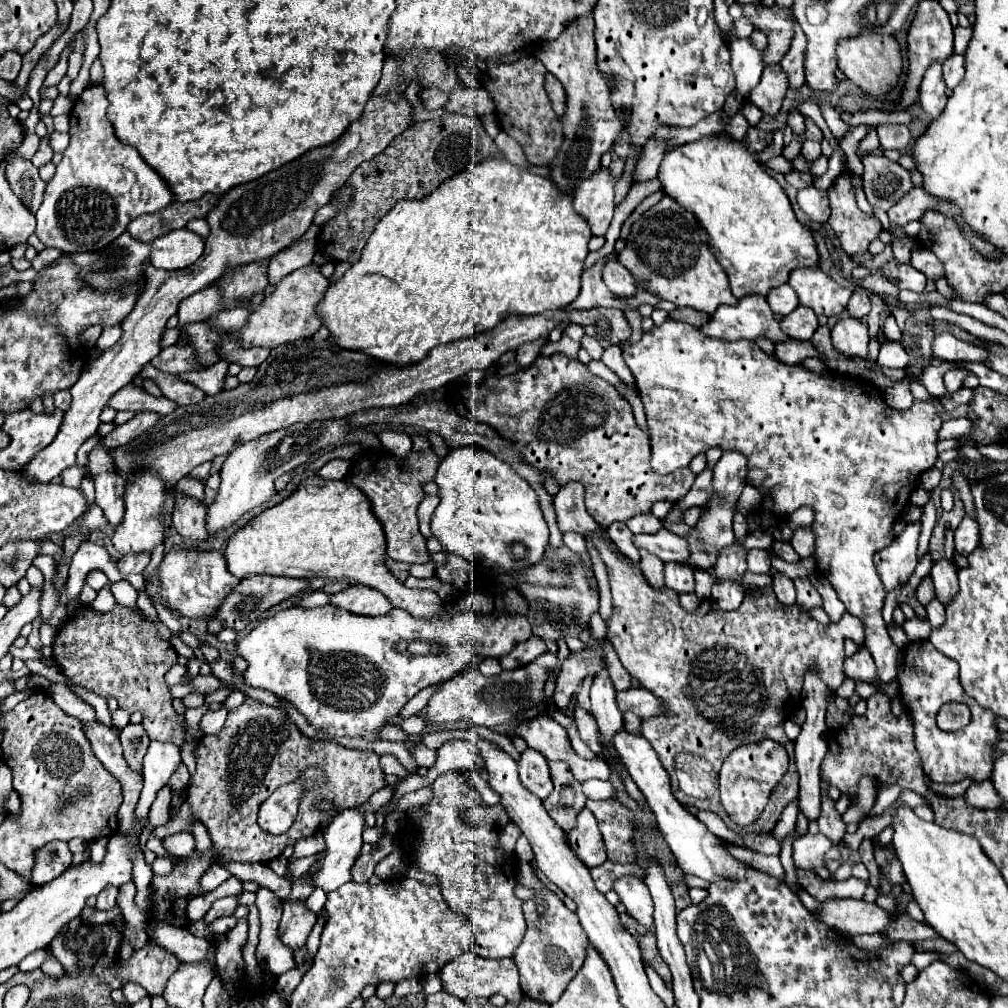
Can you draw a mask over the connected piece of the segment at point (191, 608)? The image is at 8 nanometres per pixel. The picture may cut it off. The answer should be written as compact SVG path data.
M173 549L165 555L161 563L161 591L159 597L177 613L189 619L213 619L215 609L221 601L237 587L239 579L235 579L225 563L225 557L217 551L181 551Z

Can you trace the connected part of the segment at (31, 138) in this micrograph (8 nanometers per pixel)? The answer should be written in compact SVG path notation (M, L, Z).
M33 133L33 135L25 135L25 139L23 139L23 143L19 145L19 151L17 151L17 155L21 155L21 157L33 157L35 155L35 151L37 151L37 147L39 147L39 137Z

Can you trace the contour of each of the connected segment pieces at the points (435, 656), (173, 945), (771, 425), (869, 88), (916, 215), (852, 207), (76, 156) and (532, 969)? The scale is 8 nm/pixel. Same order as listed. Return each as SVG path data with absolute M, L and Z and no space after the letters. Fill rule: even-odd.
M325 605L325 607L319 607L319 609L299 609L299 607L291 607L291 609L283 609L279 613L275 613L273 617L263 620L263 623L259 623L249 635L241 637L237 641L237 653L249 661L249 669L245 671L245 683L253 685L253 687L261 687L261 689L267 689L267 691L273 691L277 697L283 697L287 699L289 703L295 705L295 709L299 713L303 713L307 717L307 721L325 731L327 735L331 737L367 737L367 739L373 739L375 737L375 731L381 729L385 725L387 719L395 717L399 713L399 709L411 699L415 697L421 689L429 687L429 685L437 685L441 681L447 681L451 679L455 673L467 669L477 657L481 659L487 659L487 657L493 657L493 659L499 659L503 657L505 653L509 653L515 645L527 641L531 637L531 627L529 627L529 621L525 619L525 615L517 613L517 615L507 615L507 613L485 613L485 615L479 615L475 611L459 611L459 613L449 613L449 611L443 611L439 617L431 617L431 619L415 619L411 617L407 611L403 609L391 609L391 613L387 615L379 615L379 617L361 617L361 615L353 615L353 613L347 613L343 609L335 609L333 605ZM415 641L423 641L425 643L425 653L423 655L417 655L413 651L405 653L405 651L399 651L399 645L401 643L415 643Z
M159 925L155 929L155 939L159 939L159 943L167 951L175 953L185 963L197 963L207 957L217 975L217 963L215 963L215 953L213 953L211 941L199 939L193 933L189 933L187 929L177 929L171 925Z
M667 319L659 327L651 327L651 331L643 333L643 337L637 343L625 345L623 347L623 357L625 357L627 367L635 375L637 391L639 391L639 397L641 397L645 413L647 413L647 425L651 429L651 467L653 467L655 473L659 473L659 475L673 473L673 471L689 465L693 457L697 457L699 453L705 453L711 447L721 447L723 451L739 451L739 453L743 453L749 459L749 485L759 489L763 497L767 497L767 495L771 497L771 501L773 501L773 509L771 511L773 511L775 519L789 517L799 507L811 507L813 509L815 519L811 523L811 529L815 533L815 553L813 553L815 567L817 567L819 575L827 577L827 581L835 589L837 597L843 601L847 613L851 613L851 615L861 619L861 623L865 627L865 647L873 655L875 665L877 665L877 673L879 673L879 679L881 679L879 687L891 683L897 677L897 653L899 653L899 649L893 645L891 637L887 637L885 621L881 619L881 609L883 609L883 601L885 601L885 589L883 589L883 583L879 581L879 575L875 573L873 555L893 543L893 539L895 539L893 523L905 511L909 495L917 487L917 481L919 481L917 477L923 471L931 469L935 465L935 461L937 461L935 443L937 443L937 433L939 433L943 421L941 421L933 401L917 401L915 399L909 409L903 409L903 411L901 409L893 409L893 407L889 407L885 403L883 393L875 385L865 381L865 379L857 379L857 377L851 377L851 375L839 375L839 373L833 373L833 371L813 373L813 371L805 369L801 363L785 365L775 355L763 353L755 341L711 339L711 337L705 337L703 333L699 333L697 327L687 325L687 323L677 323L673 319Z
M863 35L841 41L837 47L837 59L839 69L859 87L863 93L879 99L889 93L889 89L897 87L899 77L903 73L903 55L901 45L895 41L895 37L887 35Z
M917 187L917 189L911 189L907 193L907 197L903 197L899 203L895 203L887 215L889 215L889 221L893 225L905 225L909 221L917 221L921 219L921 215L927 211L927 209L939 209L941 213L949 215L949 217L959 217L959 209L947 201L939 201L937 197L931 197L925 189Z
M841 173L837 183L829 187L829 201L831 201L831 217L829 225L837 233L845 253L849 257L867 253L869 241L877 239L881 233L881 223L877 217L869 217L859 211L851 177Z
M101 85L87 87L81 97L77 99L75 107L69 113L69 147L63 151L63 159L57 165L53 179L47 183L43 203L37 211L37 231L35 235L45 247L55 247L63 253L93 253L109 243L113 243L139 215L157 213L165 209L173 201L171 189L163 183L163 179L141 159L137 149L121 143L115 133L113 125L107 119L107 97Z
M527 863L517 867L517 881L521 885L533 887L537 891L539 897L545 899L547 903L547 915L539 917L535 911L535 903L527 901L523 905L525 911L525 919L527 919L527 931L525 937L519 945L519 949L515 951L515 963L519 967L519 975L521 975L521 989L527 997L537 999L537 1001L545 1001L545 1003L555 1003L561 993L565 991L565 987L569 985L569 981L577 975L577 971L581 969L585 957L587 957L587 935L583 933L583 927L577 919L577 913L569 911L563 901L551 893L531 871L531 867Z

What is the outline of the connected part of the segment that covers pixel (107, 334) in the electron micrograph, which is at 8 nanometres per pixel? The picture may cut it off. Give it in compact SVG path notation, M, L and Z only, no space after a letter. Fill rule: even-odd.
M105 327L103 335L99 337L95 347L99 351L107 351L111 345L115 345L115 341L119 341L119 337L121 337L121 327Z

